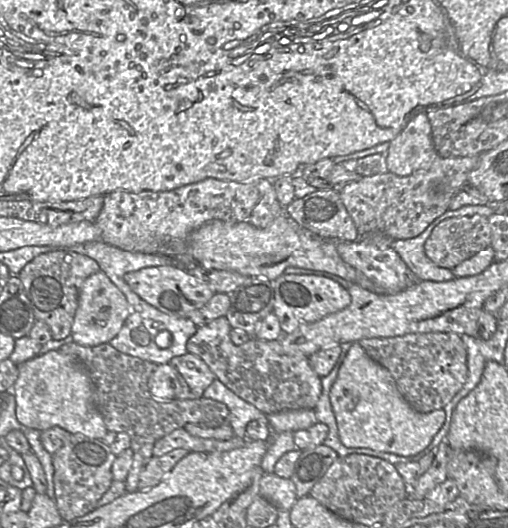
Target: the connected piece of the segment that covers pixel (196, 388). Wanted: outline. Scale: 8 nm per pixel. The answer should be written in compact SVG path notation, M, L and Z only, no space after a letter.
M186 353L169 362L178 372L181 391L177 399L199 399L206 388L216 379L208 365L198 356Z

